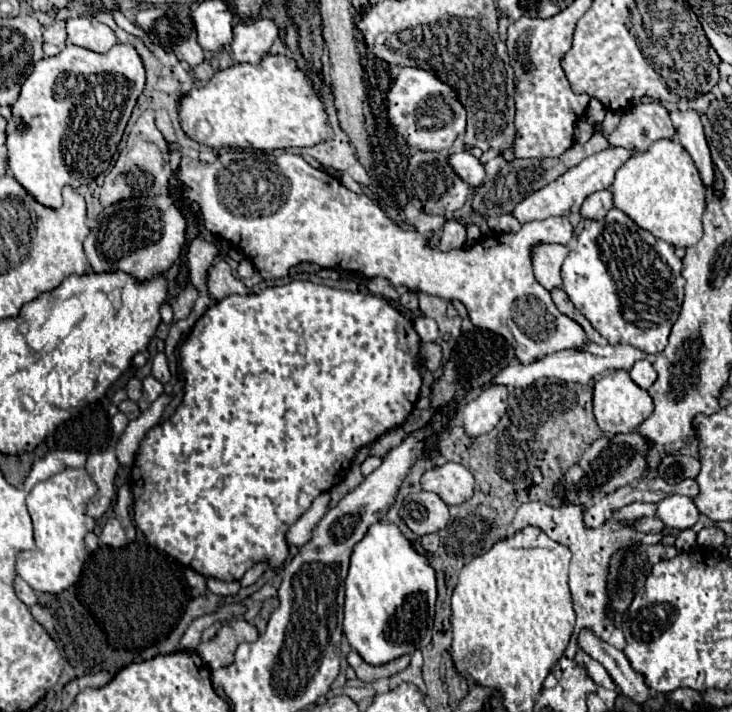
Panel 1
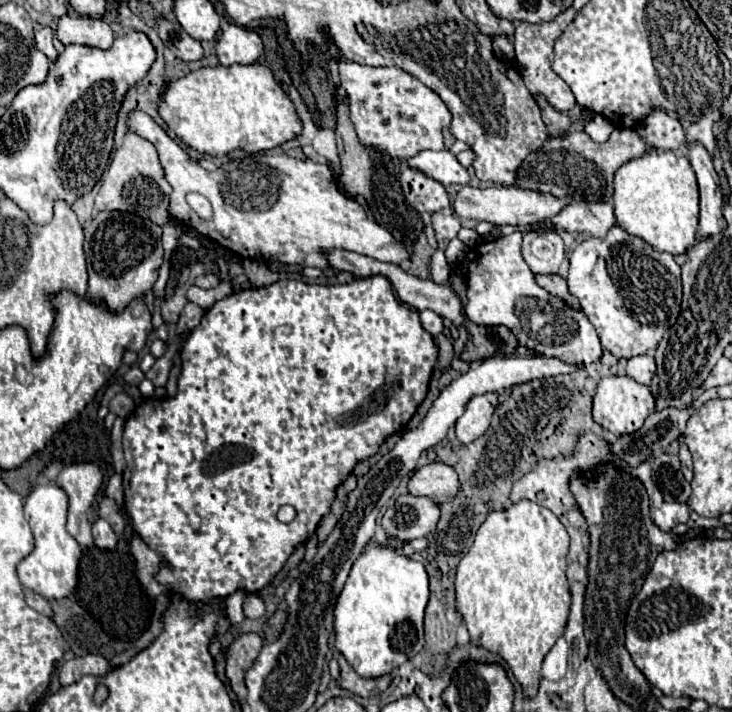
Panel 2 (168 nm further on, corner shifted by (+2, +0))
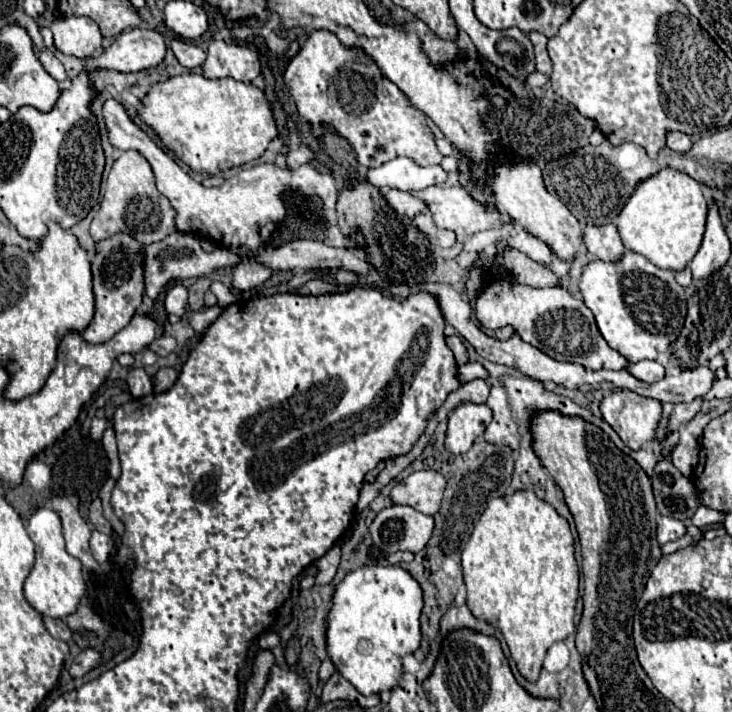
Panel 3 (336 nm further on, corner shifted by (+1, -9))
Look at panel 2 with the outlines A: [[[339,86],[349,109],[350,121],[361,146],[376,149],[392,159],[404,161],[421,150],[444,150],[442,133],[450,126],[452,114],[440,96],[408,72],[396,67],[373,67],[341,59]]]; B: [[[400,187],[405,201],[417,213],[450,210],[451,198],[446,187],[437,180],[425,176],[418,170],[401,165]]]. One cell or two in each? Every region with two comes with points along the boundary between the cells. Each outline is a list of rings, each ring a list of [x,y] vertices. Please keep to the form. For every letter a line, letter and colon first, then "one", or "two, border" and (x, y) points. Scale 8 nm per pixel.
A: one
B: one

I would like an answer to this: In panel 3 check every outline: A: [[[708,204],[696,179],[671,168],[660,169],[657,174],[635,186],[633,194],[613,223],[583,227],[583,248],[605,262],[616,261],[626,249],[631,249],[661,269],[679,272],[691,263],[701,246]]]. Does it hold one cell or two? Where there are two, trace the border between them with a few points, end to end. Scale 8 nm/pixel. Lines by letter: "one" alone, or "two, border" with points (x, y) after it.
A: two, border (614, 223), (622, 244), (626, 248)

